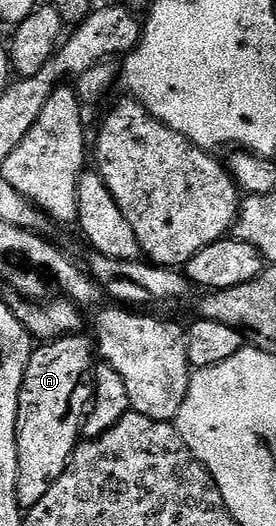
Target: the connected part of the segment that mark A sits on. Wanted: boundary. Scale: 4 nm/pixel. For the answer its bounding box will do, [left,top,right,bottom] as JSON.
[18,336,98,510]

